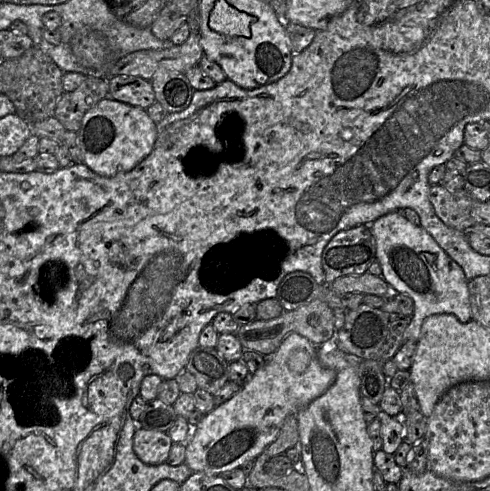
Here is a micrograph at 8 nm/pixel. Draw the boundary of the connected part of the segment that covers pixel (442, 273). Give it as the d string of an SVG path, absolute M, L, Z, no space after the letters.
M394 211L376 219L370 225L375 240L376 261L381 265L383 279L393 293L406 294L414 301L414 312L404 332L404 342L417 342L423 321L432 315L452 314L461 323L471 317L468 280L462 268L448 256L434 238Z

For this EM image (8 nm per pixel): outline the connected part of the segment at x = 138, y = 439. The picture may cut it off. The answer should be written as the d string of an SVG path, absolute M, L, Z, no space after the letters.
M137 427L133 438L133 450L145 464L165 463L173 442L167 432L148 430Z

